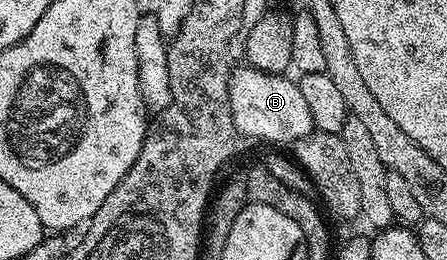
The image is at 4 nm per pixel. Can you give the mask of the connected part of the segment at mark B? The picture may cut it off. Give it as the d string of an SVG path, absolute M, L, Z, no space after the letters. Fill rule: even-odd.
M251 67L243 68L237 73L235 70L228 79L230 111L240 135L245 138L257 137L272 145L292 147L296 141L309 137L314 132L310 107L295 80L291 81L288 75L267 73Z

